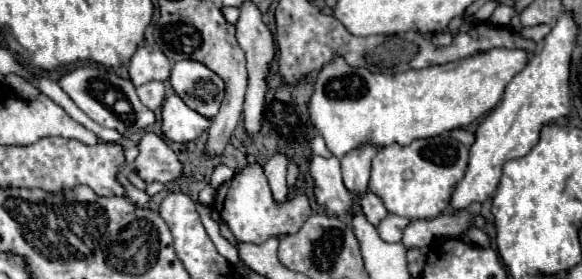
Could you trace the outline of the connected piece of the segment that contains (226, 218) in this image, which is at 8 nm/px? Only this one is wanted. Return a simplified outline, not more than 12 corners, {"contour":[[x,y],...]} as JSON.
{"contour":[[248,165],[216,191],[214,209],[238,241],[296,233],[310,201],[272,199],[264,169]]}

